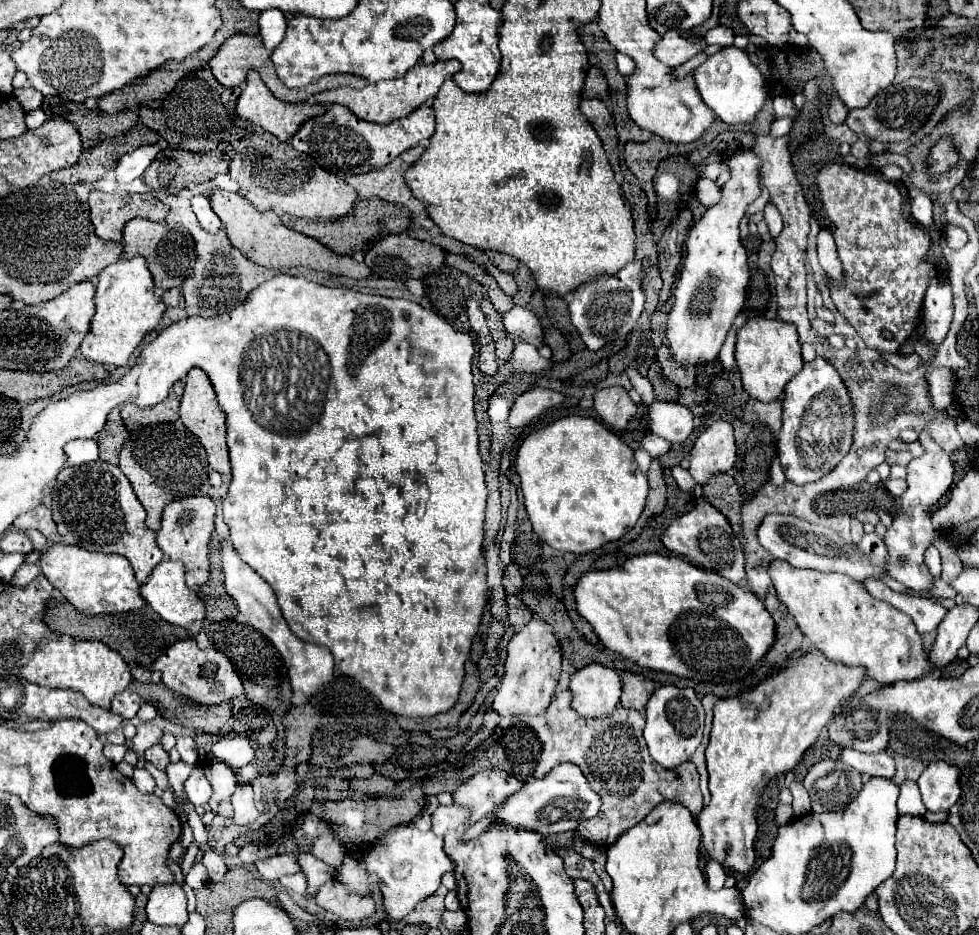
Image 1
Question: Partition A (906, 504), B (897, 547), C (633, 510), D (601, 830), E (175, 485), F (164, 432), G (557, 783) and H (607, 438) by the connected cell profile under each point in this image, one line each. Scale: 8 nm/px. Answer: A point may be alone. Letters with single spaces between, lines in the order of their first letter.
A B
C H
D
E F
G

